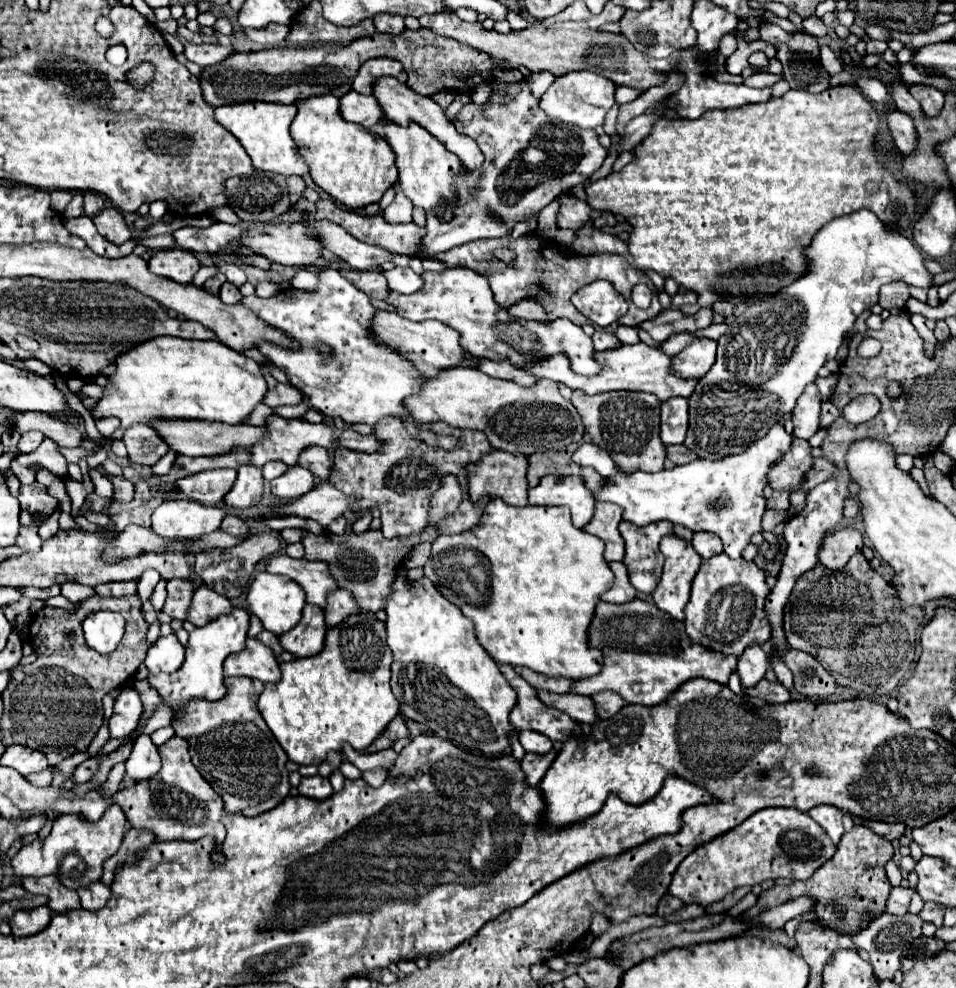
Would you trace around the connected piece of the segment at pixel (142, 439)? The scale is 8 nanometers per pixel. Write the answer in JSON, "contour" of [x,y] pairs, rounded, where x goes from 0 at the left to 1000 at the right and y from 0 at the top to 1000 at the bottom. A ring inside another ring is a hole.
{"contour":[[[139,429],[131,437],[129,447],[133,451],[133,460],[137,468],[150,472],[164,470],[164,466],[177,457],[175,447],[164,439],[160,431],[154,429]]]}

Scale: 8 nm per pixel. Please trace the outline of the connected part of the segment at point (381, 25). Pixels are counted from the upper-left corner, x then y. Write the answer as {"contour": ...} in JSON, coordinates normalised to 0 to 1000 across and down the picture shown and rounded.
{"contour":[[[392,14],[390,18],[392,28],[396,32],[422,32],[424,24],[422,24],[422,16],[413,16],[413,14]]]}

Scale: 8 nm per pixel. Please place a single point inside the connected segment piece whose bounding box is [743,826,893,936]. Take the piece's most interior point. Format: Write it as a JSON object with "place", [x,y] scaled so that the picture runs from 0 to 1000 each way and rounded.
{"place":[892,894]}

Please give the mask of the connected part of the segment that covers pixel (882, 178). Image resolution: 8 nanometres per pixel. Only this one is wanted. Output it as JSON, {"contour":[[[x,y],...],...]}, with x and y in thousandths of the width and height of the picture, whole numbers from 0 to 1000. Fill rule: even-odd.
{"contour":[[[892,85],[871,87],[857,95],[848,95],[842,91],[825,91],[821,97],[804,99],[798,105],[781,105],[781,107],[773,107],[765,111],[744,111],[729,121],[691,119],[685,126],[683,134],[673,142],[673,146],[664,150],[662,164],[658,164],[652,172],[639,174],[635,180],[612,188],[614,206],[618,206],[618,211],[624,215],[641,215],[641,217],[654,219],[654,223],[662,229],[662,235],[658,241],[658,255],[664,261],[664,269],[681,271],[689,275],[694,281],[702,279],[708,283],[710,289],[719,294],[727,294],[731,298],[731,310],[744,310],[750,304],[760,304],[765,308],[773,308],[777,304],[786,308],[786,306],[809,300],[813,294],[829,287],[832,283],[836,283],[836,279],[844,277],[846,263],[842,259],[842,251],[848,247],[850,239],[876,219],[894,215],[899,211],[907,211],[926,227],[928,233],[936,233],[936,235],[953,233],[955,217],[959,211],[959,198],[957,198],[957,192],[949,184],[940,182],[934,174],[930,174],[919,164],[917,160],[919,154],[915,146],[917,126],[919,126],[917,111],[911,107],[909,101],[905,101],[901,91]]]}

